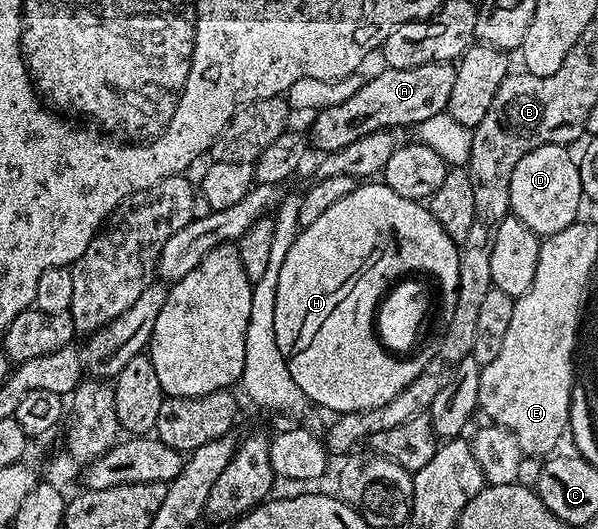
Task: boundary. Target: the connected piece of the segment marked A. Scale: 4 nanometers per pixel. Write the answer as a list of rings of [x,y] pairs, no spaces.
[[[429,63],[416,65],[416,69],[392,69],[388,67],[379,76],[366,79],[348,101],[340,105],[324,107],[313,116],[308,132],[308,143],[321,153],[339,151],[368,133],[410,127],[426,123],[428,117],[436,117],[445,112],[448,97],[456,85],[457,66],[454,63]]]

